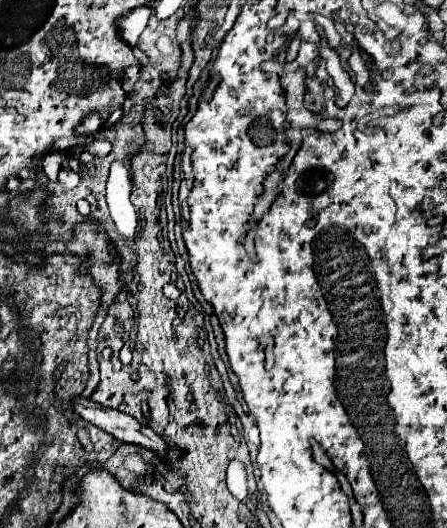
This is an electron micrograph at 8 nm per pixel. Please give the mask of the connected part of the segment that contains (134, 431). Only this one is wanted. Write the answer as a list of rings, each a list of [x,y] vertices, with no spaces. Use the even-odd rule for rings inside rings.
[[[75,396],[73,398],[73,410],[83,420],[87,420],[87,422],[95,424],[97,428],[101,428],[103,432],[115,436],[119,442],[127,442],[127,444],[137,444],[137,446],[149,448],[159,458],[163,458],[167,454],[165,440],[161,436],[157,436],[149,426],[139,424],[133,416],[129,416],[125,412],[99,406],[97,402],[91,402],[91,400],[83,398],[83,396]]]

